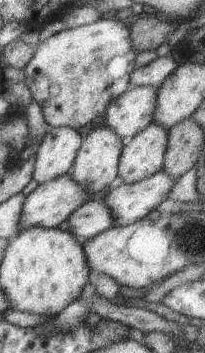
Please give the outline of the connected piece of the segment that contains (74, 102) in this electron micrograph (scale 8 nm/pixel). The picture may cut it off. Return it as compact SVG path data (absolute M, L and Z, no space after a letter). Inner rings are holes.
M99 19L91 24L68 28L49 37L35 48L34 55L24 67L24 83L32 93L32 99L40 104L45 122L50 128L80 128L102 117L114 101L128 91L137 51L130 41L129 22L114 19Z

